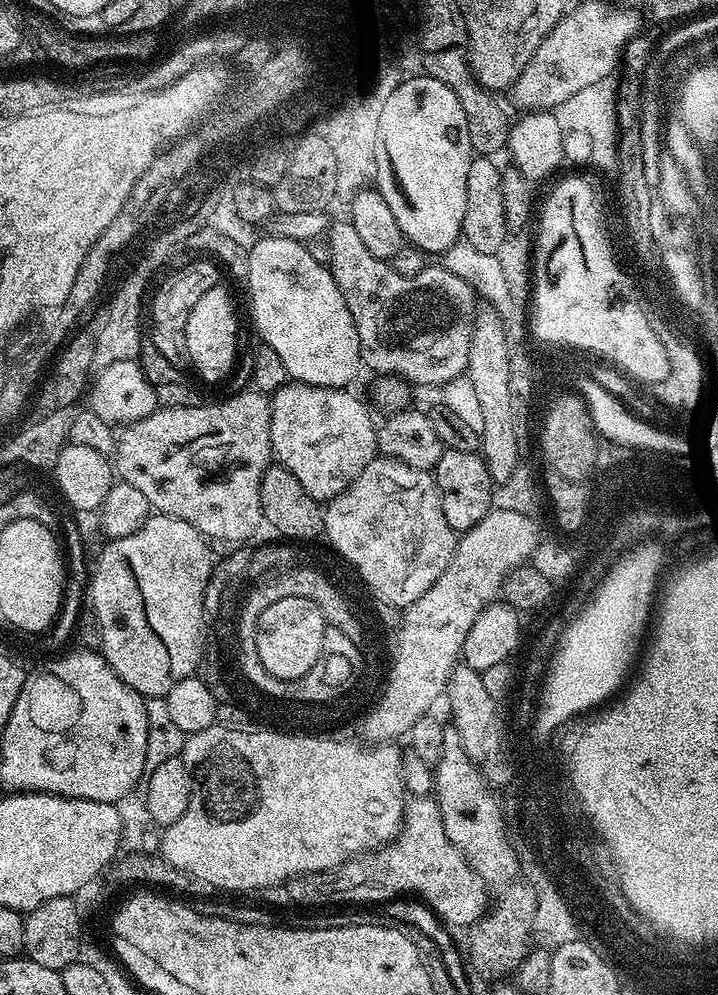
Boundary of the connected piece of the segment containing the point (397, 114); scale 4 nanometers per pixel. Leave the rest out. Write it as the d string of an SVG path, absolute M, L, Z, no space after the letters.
M433 77L403 82L379 115L374 187L386 198L405 241L425 254L442 254L461 239L466 174L474 158L466 114L450 87Z

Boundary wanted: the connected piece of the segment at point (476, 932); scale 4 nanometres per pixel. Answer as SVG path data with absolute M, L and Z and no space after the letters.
M448 730L443 735L441 756L434 765L434 799L440 807L442 826L446 826L446 838L454 842L456 849L467 857L473 869L480 868L486 880L494 884L496 898L500 900L492 916L482 916L473 927L470 948L466 951L471 969L492 978L500 972L518 968L531 951L526 945L526 936L532 916L532 894L518 880L514 868L516 860L506 844L506 838L502 838L504 828L500 814L480 784L485 773L476 769L472 761L475 759L463 748L457 731Z

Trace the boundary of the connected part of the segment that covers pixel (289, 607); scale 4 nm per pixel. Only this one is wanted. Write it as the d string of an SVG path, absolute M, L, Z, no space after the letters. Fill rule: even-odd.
M308 596L278 598L278 602L264 605L256 623L257 654L262 666L274 678L287 682L306 677L320 658L323 626L320 607Z

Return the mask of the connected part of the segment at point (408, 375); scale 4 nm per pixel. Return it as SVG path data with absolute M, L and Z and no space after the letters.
M350 222L333 223L326 233L326 241L330 250L327 267L338 290L342 290L342 298L350 310L350 318L354 318L360 343L360 359L365 369L369 368L375 374L399 376L412 386L443 386L467 373L467 356L470 354L472 328L478 311L476 289L458 278L458 274L450 274L450 270L443 266L425 266L418 274L414 274L412 280L402 278L402 274L393 270L389 261L374 258L374 254L366 250L362 237Z

